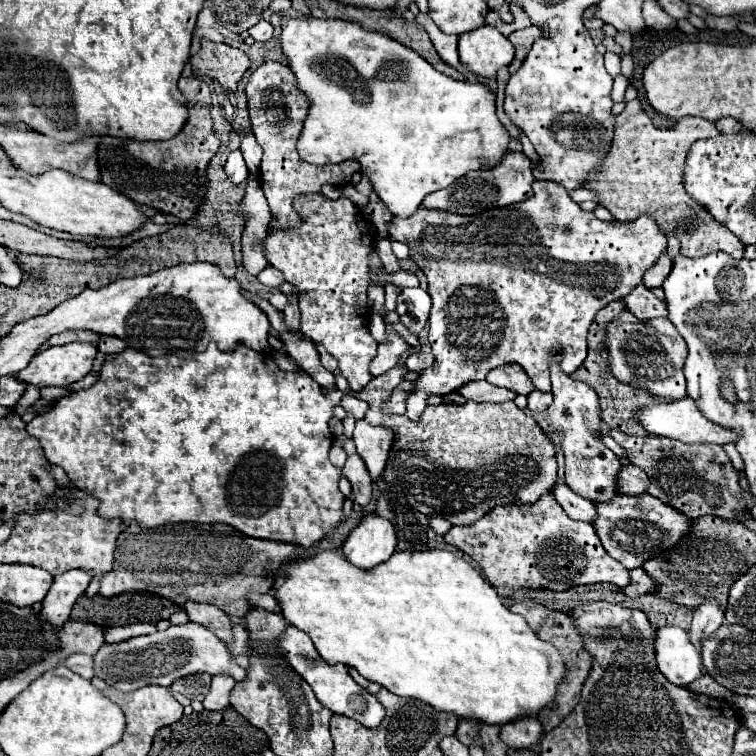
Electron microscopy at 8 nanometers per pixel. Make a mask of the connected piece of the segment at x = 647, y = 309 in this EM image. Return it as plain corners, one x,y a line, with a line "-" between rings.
639,284
629,296
623,298
627,310
635,314
639,320
651,320
655,316
667,316
667,304
659,300
647,286

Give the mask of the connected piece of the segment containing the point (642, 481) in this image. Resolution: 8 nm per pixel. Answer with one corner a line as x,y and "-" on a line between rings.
627,464
619,468
619,492
629,496
639,496
645,492
647,486
649,486
649,478
637,466

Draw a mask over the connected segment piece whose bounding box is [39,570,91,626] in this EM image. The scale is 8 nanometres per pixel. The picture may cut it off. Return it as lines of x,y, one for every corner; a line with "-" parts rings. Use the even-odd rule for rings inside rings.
67,570
55,576
51,590
41,602
43,608
39,614
47,618
47,622
55,622
55,626
63,626
69,618
69,612
75,600
87,590
91,576
85,570

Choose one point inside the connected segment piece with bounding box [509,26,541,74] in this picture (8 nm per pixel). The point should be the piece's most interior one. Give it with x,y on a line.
522,40

